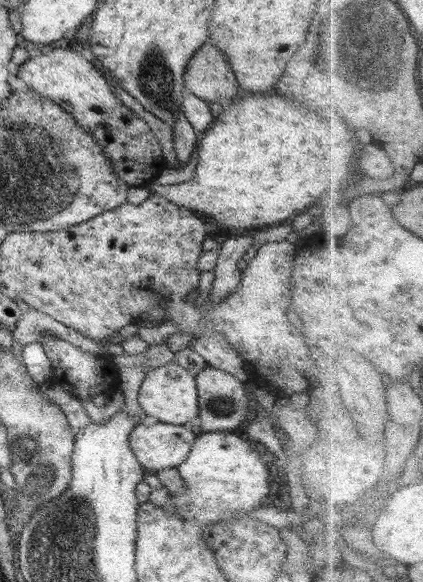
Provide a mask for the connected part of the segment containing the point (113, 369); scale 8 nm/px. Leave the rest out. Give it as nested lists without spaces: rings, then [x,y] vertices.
[[[51,338],[51,340],[41,344],[49,362],[51,362],[52,375],[50,381],[59,384],[71,396],[75,396],[81,401],[87,401],[93,399],[97,394],[109,396],[119,387],[118,368],[105,355],[98,356],[85,352],[59,338]]]

